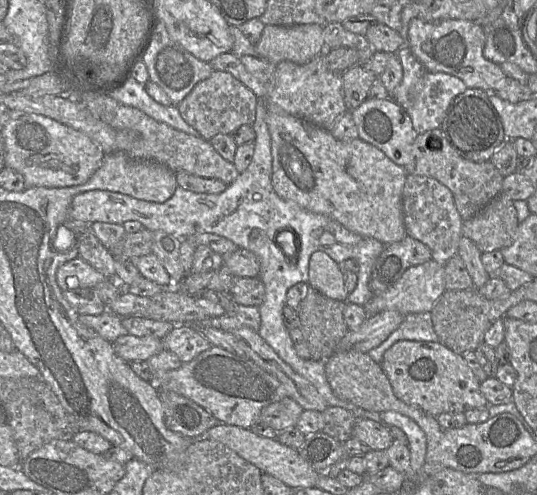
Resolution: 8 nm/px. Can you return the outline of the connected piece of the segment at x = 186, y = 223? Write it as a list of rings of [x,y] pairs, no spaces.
[[[257,98],[254,152],[247,169],[219,194],[195,193],[177,186],[174,194],[163,203],[148,202],[131,196],[107,190],[89,190],[73,197],[70,218],[88,224],[106,222],[123,224],[138,221],[152,232],[163,231],[178,239],[194,234],[210,233],[222,236],[256,255],[260,263],[258,278],[265,287],[265,297],[259,306],[261,317],[259,334],[274,349],[279,357],[298,374],[310,381],[326,400],[328,406],[341,407],[356,417],[368,418],[383,425],[400,428],[408,438],[410,449],[410,471],[420,472],[427,452],[424,431],[411,418],[396,412],[371,412],[337,397],[325,374],[325,360],[300,358],[294,348],[289,330],[283,322],[283,308],[289,288],[298,283],[308,283],[309,260],[313,253],[324,252],[338,264],[353,259],[359,265],[357,286],[347,302],[364,306],[372,297],[370,278],[374,264],[385,245],[377,239],[349,231],[336,220],[318,213],[307,211],[294,202],[280,198],[273,189],[271,137],[266,124],[266,103]]]

